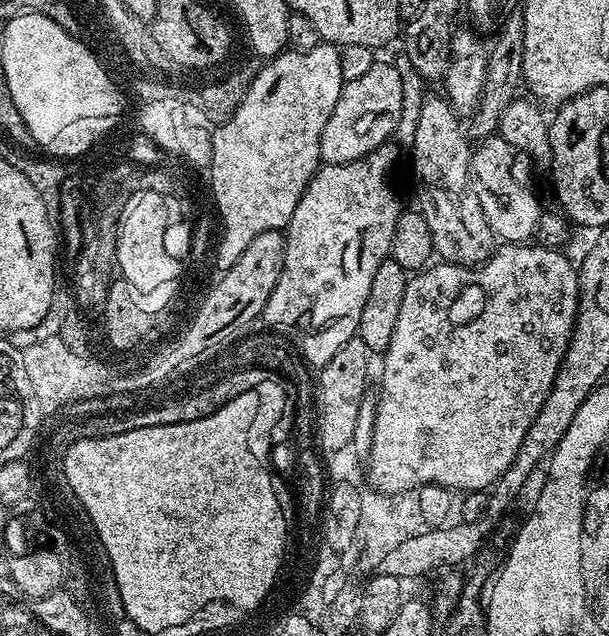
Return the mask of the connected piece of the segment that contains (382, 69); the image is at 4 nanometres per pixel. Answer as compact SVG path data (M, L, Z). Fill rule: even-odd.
M375 61L360 78L344 82L337 105L321 129L320 160L324 164L348 163L365 157L396 134L402 108L401 73L397 73L394 62Z

